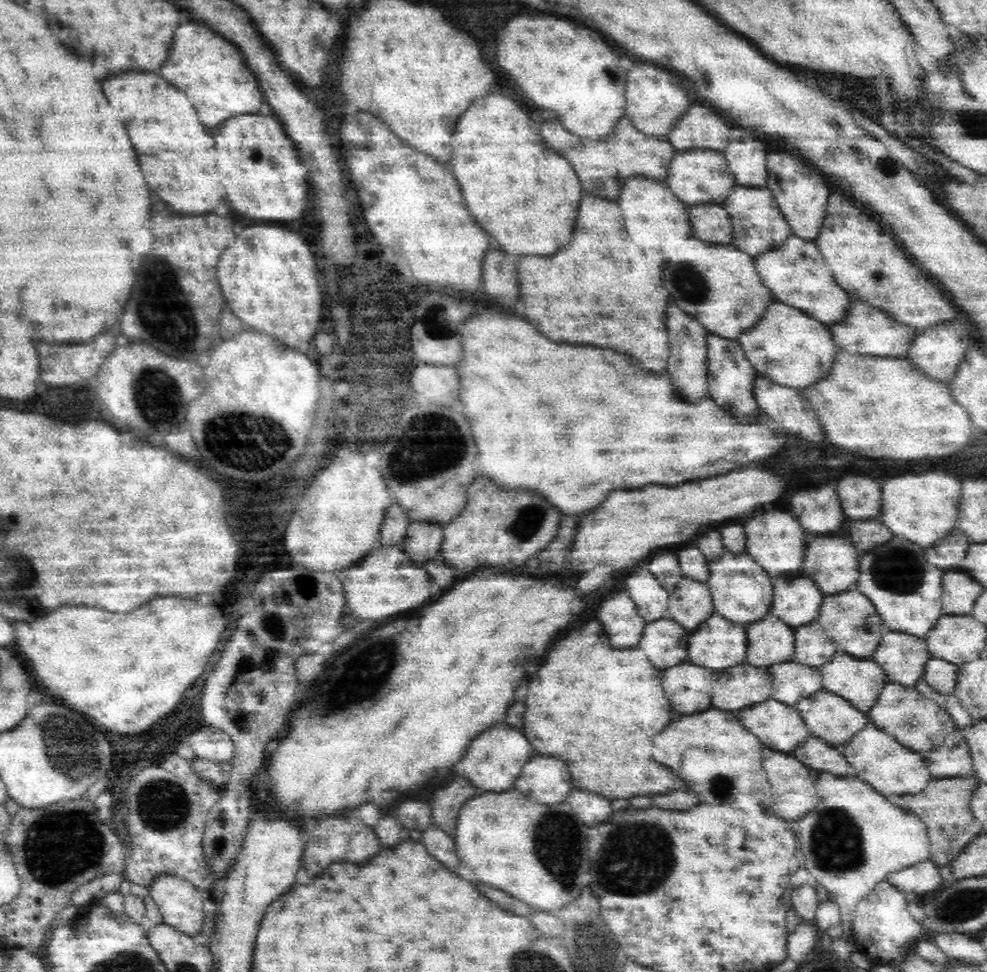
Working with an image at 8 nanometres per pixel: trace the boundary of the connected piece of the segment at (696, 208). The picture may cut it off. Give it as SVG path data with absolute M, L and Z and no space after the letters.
M724 202L691 205L690 214L696 237L710 242L733 242L734 225Z

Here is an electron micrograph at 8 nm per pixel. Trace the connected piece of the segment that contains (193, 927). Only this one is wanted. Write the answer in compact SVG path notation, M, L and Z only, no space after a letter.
M162 875L148 889L161 912L163 923L192 938L204 932L204 927L207 926L207 914L205 913L207 906L204 904L207 895L199 891L190 881L180 877Z

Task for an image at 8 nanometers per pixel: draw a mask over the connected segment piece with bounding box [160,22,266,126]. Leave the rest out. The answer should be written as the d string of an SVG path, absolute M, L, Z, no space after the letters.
M205 22L204 26L182 24L174 34L172 52L162 64L160 72L170 82L176 82L176 86L182 88L192 98L202 120L210 126L216 126L222 120L238 114L256 114L266 102L258 77L252 72L251 66L246 64L245 54L238 48L236 43Z

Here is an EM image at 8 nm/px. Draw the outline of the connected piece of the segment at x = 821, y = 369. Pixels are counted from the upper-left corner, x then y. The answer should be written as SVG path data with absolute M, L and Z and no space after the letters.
M781 301L769 306L765 317L754 330L739 336L748 360L761 375L770 377L779 385L805 389L824 380L833 369L841 347L828 325L805 310Z

